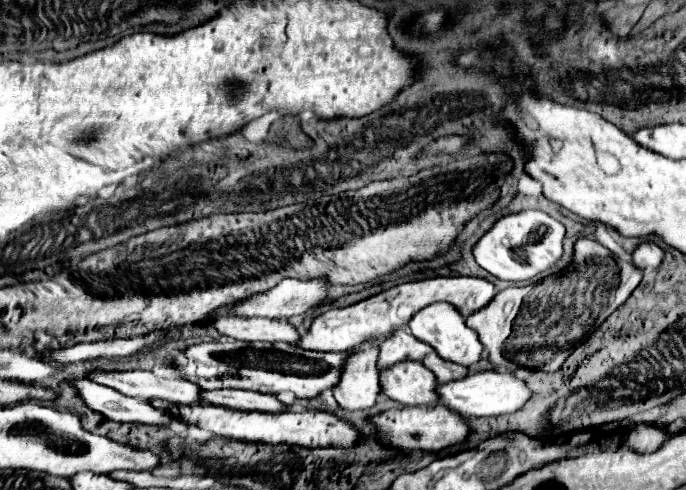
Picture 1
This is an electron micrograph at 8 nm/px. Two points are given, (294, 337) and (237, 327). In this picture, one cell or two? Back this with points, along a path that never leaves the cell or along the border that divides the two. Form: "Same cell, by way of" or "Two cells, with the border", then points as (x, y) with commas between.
Same cell, by way of (248, 335)

